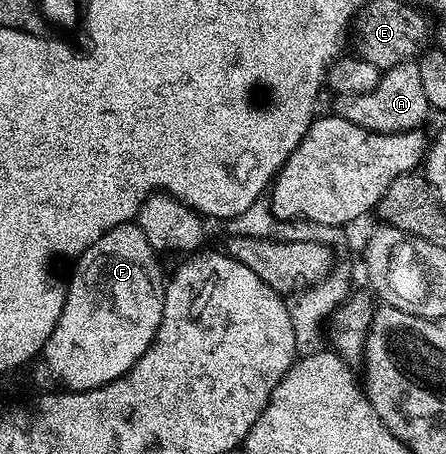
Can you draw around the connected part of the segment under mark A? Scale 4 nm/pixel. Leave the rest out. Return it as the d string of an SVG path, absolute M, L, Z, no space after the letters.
M415 60L403 61L383 70L376 88L369 93L341 93L335 98L331 112L337 117L350 119L371 133L405 133L407 129L420 129L430 114L426 91L422 91L422 75L418 75Z

